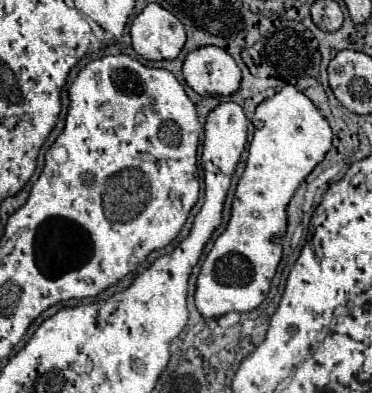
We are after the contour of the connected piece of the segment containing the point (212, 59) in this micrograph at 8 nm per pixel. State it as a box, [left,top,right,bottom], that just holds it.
[184,47,240,97]

